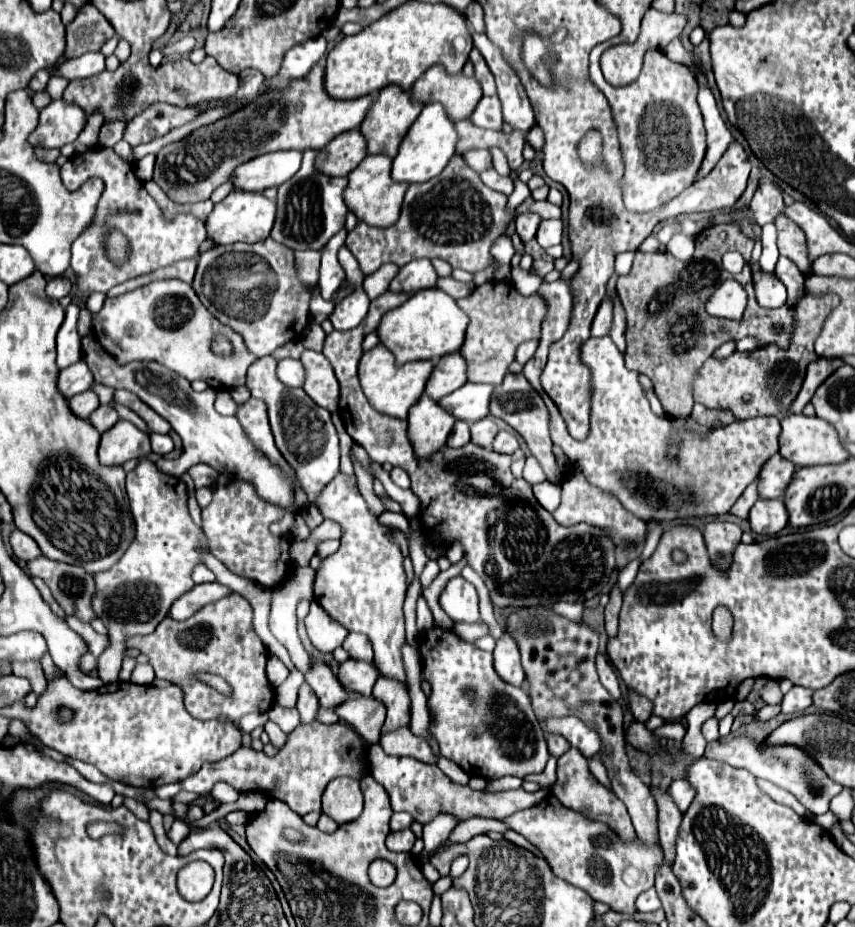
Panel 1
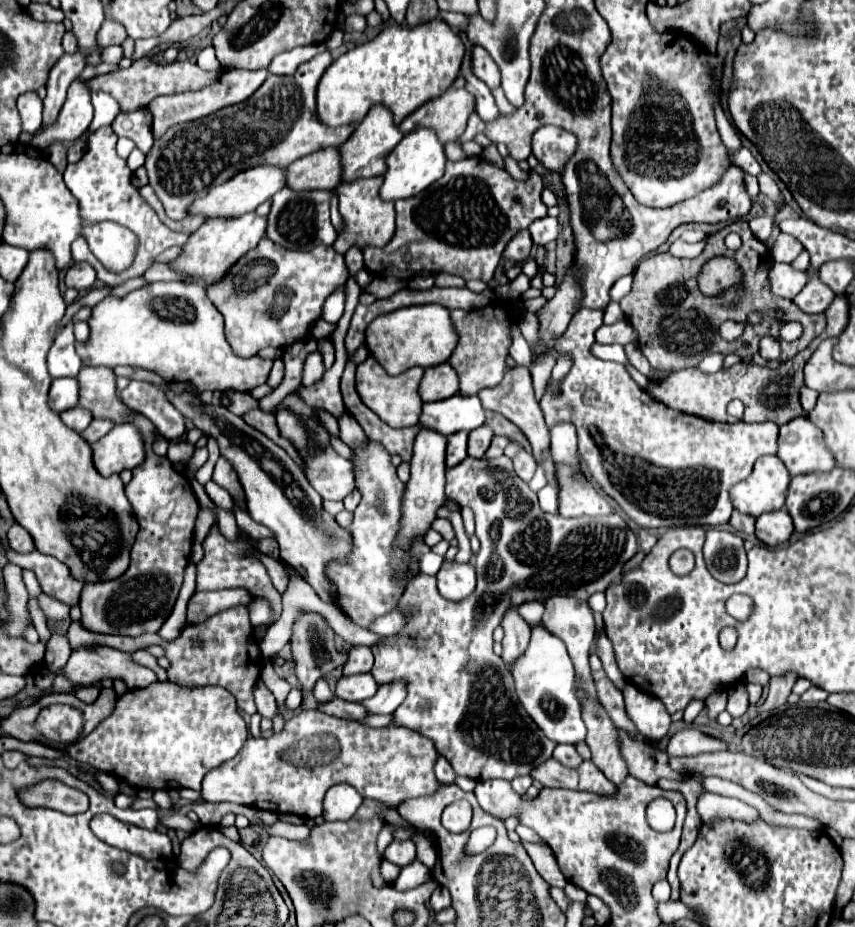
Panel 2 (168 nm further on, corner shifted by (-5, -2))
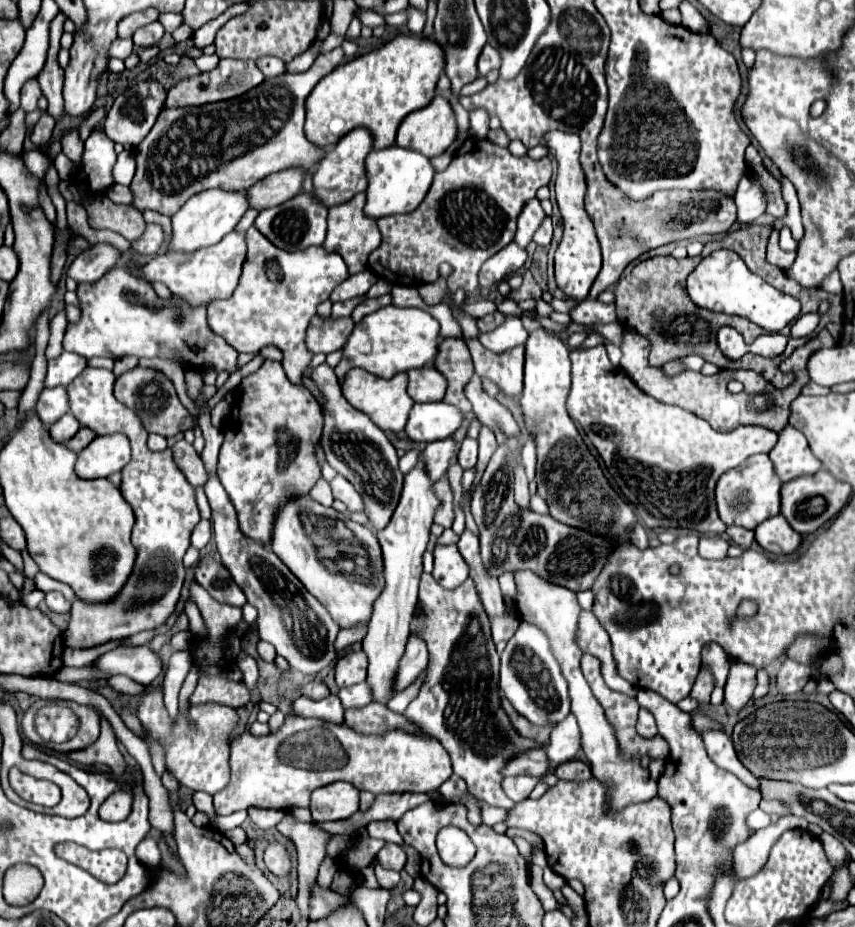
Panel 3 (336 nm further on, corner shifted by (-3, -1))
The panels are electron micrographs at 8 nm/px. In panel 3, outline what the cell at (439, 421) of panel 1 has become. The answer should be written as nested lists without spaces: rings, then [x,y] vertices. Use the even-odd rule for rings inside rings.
[[[420,454],[418,464],[404,476],[404,488],[398,502],[398,508],[382,534],[378,534],[378,542],[384,558],[384,580],[386,586],[378,600],[374,602],[372,618],[368,624],[368,634],[362,640],[362,650],[368,656],[368,684],[372,686],[374,702],[386,704],[392,698],[392,680],[398,668],[398,662],[404,654],[404,646],[408,642],[408,626],[412,620],[412,612],[418,602],[418,584],[422,576],[422,554],[426,552],[430,526],[434,522],[434,512],[440,506],[440,500],[434,494],[434,480],[430,480],[426,472],[424,454]]]

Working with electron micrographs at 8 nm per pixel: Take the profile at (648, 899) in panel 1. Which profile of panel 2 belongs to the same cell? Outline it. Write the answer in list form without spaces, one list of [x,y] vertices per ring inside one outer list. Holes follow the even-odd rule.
[[[666,879],[654,883],[654,891],[652,891],[654,899],[660,903],[660,901],[668,901],[670,899],[670,883]]]

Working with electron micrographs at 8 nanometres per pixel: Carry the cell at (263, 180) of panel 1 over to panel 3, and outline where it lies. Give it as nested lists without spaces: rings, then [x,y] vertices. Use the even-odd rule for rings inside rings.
[[[220,188],[214,190],[204,190],[194,194],[174,216],[172,216],[172,244],[170,244],[170,252],[192,252],[204,246],[212,246],[216,242],[220,242],[228,232],[232,232],[236,228],[236,224],[240,222],[240,218],[244,216],[244,212],[250,208],[248,202],[248,194],[246,190],[242,192],[226,192]]]

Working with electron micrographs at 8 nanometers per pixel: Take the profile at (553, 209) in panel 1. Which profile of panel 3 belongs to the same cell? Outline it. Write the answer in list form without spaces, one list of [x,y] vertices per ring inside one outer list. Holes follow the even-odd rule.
[[[468,138],[454,154],[452,164],[434,176],[418,210],[378,220],[382,244],[370,254],[368,268],[390,284],[420,286],[436,282],[440,264],[448,262],[452,266],[452,274],[446,278],[448,288],[474,292],[482,264],[514,240],[522,206],[536,196],[540,186],[550,182],[550,176],[548,158],[538,162],[528,156],[516,158],[508,148],[500,148],[490,140]]]

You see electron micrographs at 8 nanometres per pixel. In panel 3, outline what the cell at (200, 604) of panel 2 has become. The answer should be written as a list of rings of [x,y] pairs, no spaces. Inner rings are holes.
[[[204,558],[202,564],[196,568],[196,582],[206,588],[206,592],[224,604],[232,606],[244,606],[246,596],[242,594],[242,588],[230,578],[228,570],[214,562],[212,558]]]

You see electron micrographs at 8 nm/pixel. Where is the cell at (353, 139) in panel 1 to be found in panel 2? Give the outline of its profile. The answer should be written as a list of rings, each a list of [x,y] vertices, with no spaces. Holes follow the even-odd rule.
[[[338,149],[310,153],[286,167],[286,187],[294,191],[336,189],[342,183],[342,163]]]

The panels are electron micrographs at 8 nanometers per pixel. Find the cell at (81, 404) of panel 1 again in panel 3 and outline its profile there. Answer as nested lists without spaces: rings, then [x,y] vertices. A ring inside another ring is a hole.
[[[64,414],[56,424],[50,426],[50,434],[56,442],[68,442],[80,430],[80,422],[72,414]]]

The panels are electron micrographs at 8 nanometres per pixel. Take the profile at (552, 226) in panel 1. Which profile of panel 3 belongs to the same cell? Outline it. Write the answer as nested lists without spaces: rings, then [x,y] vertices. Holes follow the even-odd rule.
[[[538,198],[530,200],[530,202],[524,206],[524,210],[522,210],[520,218],[518,218],[518,230],[516,230],[516,236],[514,236],[516,244],[522,246],[522,248],[526,248],[528,242],[532,240],[534,232],[536,232],[536,230],[540,228],[540,224],[544,222],[544,218],[546,218],[546,212],[542,210]]]

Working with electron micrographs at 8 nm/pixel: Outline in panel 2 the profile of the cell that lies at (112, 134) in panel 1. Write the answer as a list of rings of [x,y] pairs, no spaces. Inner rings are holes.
[[[146,107],[132,113],[120,111],[112,123],[112,129],[118,137],[132,139],[142,153],[148,153],[152,149],[152,115]]]

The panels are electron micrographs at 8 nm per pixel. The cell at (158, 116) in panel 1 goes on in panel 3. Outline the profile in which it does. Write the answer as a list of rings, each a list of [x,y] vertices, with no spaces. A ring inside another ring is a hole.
[[[220,60],[220,64],[212,72],[202,72],[198,76],[184,78],[176,82],[168,92],[166,92],[166,108],[170,106],[202,106],[218,100],[230,100],[236,96],[242,96],[244,92],[256,88],[264,80],[264,74],[260,68],[250,62],[250,60]]]

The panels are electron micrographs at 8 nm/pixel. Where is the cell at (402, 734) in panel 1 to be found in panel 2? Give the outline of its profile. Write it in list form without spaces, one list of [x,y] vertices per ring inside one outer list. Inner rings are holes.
[[[440,757],[436,761],[434,769],[436,769],[436,777],[438,777],[440,785],[454,785],[456,783],[456,773],[454,773],[454,769],[450,767],[450,763],[444,757]]]

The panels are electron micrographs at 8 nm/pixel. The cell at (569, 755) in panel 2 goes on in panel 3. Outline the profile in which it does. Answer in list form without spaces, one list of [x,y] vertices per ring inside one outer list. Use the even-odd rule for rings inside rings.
[[[568,760],[568,762],[562,762],[556,768],[556,776],[562,778],[562,780],[582,782],[582,780],[588,780],[592,776],[592,772],[590,772],[590,766],[586,762],[582,762],[582,760]]]

